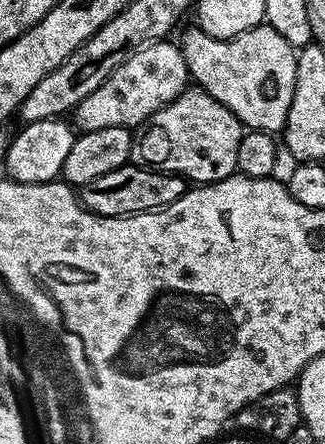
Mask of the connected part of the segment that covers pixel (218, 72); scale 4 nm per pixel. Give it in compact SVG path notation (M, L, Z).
M190 24L182 34L180 45L193 85L208 92L212 100L220 100L220 104L224 104L224 108L228 108L232 116L239 118L247 131L262 130L273 136L285 131L288 108L292 108L292 92L296 88L298 55L295 47L290 46L288 40L280 36L280 32L276 32L268 24L263 24L248 32L240 32L240 36L235 38L220 40L205 34L198 25Z

